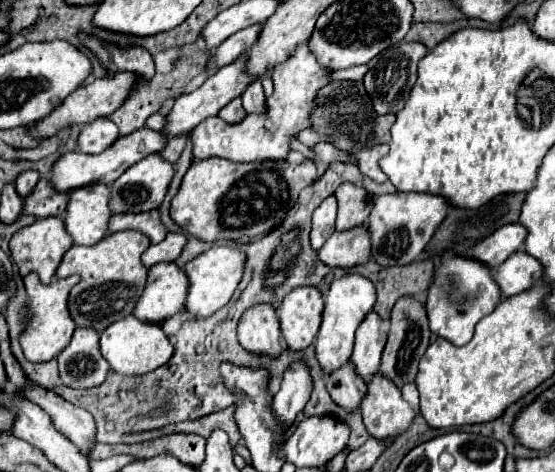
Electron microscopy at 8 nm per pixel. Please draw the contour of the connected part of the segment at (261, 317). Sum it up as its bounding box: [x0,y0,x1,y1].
[239,303,283,357]

